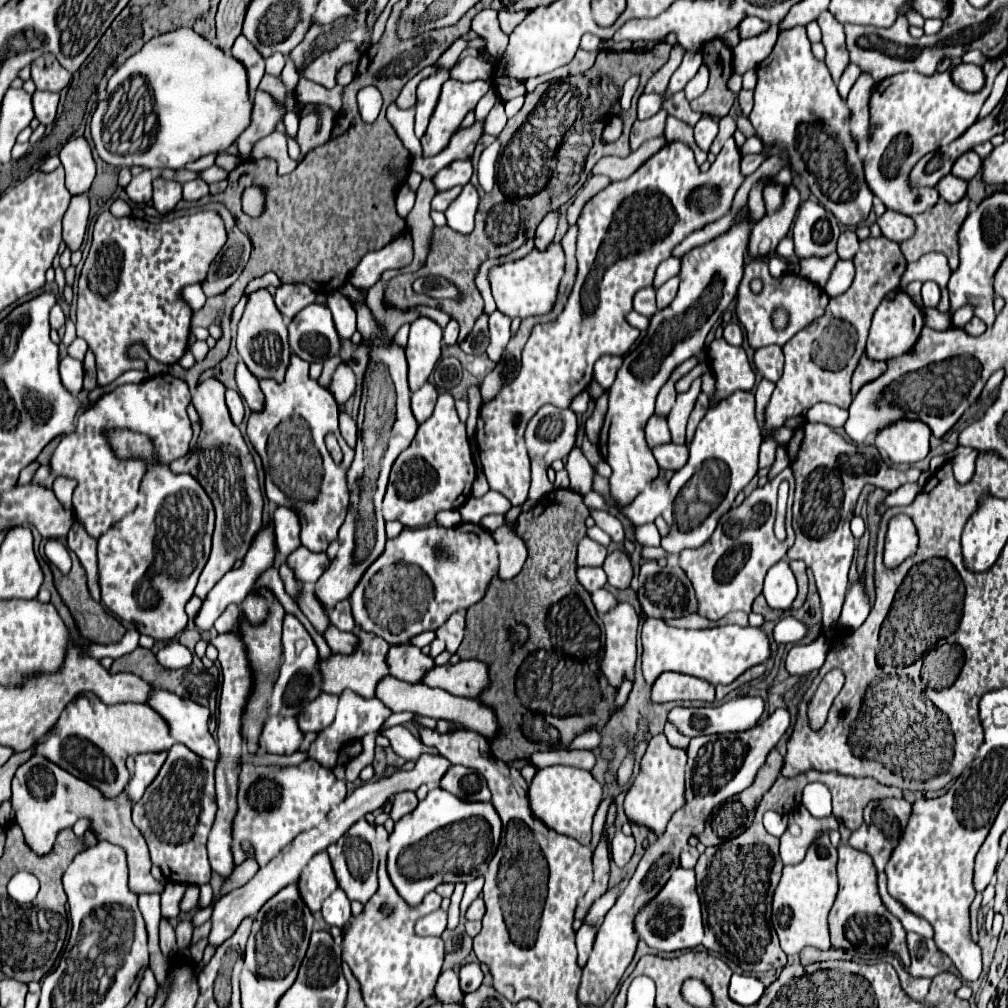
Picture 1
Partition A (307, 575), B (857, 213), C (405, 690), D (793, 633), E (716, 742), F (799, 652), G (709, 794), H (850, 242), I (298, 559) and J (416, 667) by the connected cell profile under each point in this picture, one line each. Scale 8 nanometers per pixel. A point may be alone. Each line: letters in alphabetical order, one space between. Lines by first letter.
A I
B
C
D
E G
F
H
J

